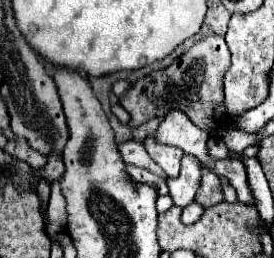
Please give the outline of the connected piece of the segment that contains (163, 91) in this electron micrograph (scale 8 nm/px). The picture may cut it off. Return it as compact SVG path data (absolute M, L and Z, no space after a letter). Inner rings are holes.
M210 35L210 37L204 37L200 39L196 45L190 47L190 51L186 51L182 57L178 57L168 69L162 69L162 71L154 71L152 75L148 77L142 77L136 81L136 85L132 85L128 89L128 93L120 99L122 107L130 113L130 127L138 127L154 117L166 117L168 111L172 109L180 109L184 111L190 121L200 127L200 129L210 129L214 127L214 123L218 123L218 119L214 121L214 109L218 105L224 103L224 89L222 89L222 77L224 73L230 69L230 51L228 51L228 45L224 41L222 35Z

